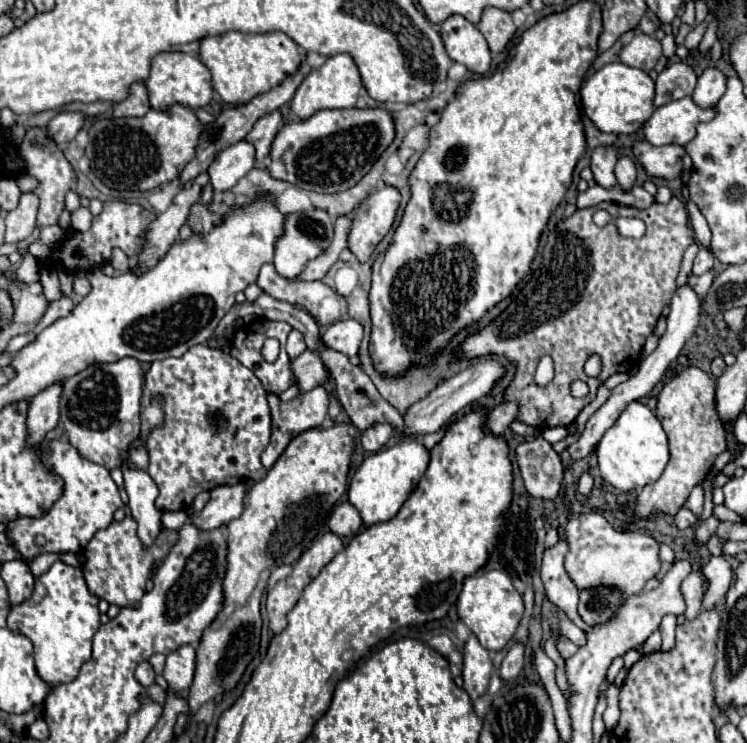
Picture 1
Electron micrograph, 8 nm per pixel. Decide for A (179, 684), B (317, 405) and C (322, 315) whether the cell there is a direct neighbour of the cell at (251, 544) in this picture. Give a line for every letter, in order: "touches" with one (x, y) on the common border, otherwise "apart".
A: touches (194, 669)
B: touches (292, 439)
C: apart

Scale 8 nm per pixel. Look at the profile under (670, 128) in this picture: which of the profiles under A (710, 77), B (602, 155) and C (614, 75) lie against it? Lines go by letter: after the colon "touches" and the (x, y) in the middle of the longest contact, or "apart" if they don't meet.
A: touches (698, 105)
B: apart
C: touches (648, 119)

